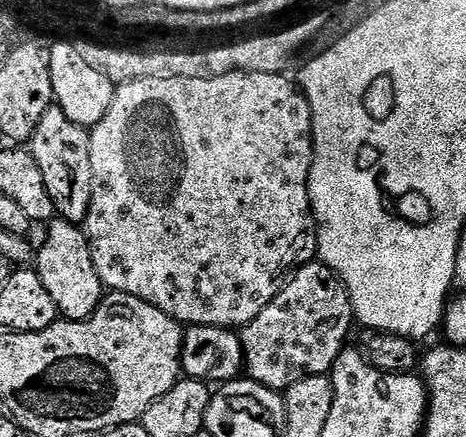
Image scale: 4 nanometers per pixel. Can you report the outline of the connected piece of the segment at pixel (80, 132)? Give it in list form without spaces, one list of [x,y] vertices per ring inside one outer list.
[[[57,107],[45,111],[29,140],[29,151],[41,167],[41,176],[49,187],[49,199],[53,199],[55,212],[62,220],[82,226],[87,220],[93,191],[93,167],[89,163],[90,132],[84,126],[73,123]]]

